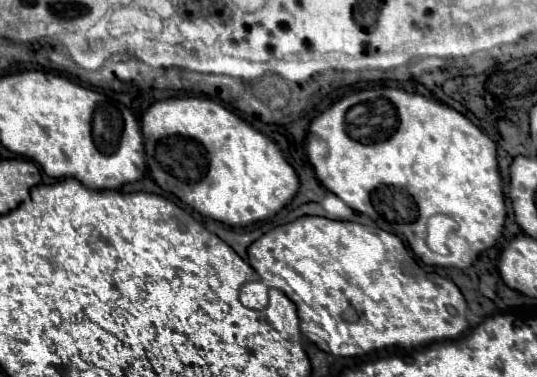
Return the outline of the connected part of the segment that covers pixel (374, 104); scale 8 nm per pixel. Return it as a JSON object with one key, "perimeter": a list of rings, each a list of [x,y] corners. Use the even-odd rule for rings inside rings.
{"perimeter":[[[378,87],[346,95],[310,123],[306,153],[326,189],[336,193],[354,211],[372,217],[380,229],[406,237],[412,251],[428,265],[470,267],[502,233],[506,205],[496,161],[496,143],[470,119],[442,101],[394,87]],[[438,213],[448,215],[458,223],[452,241],[448,241],[448,257],[430,251],[426,245],[426,223]]]}

